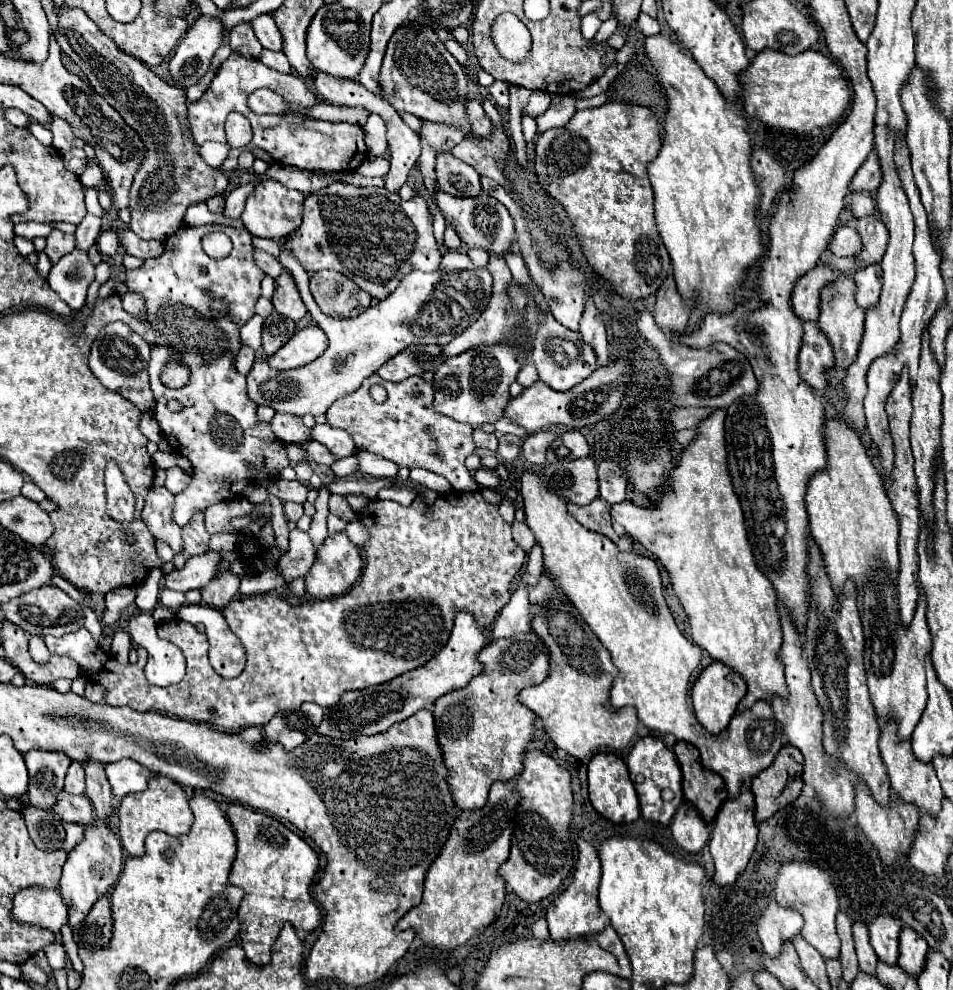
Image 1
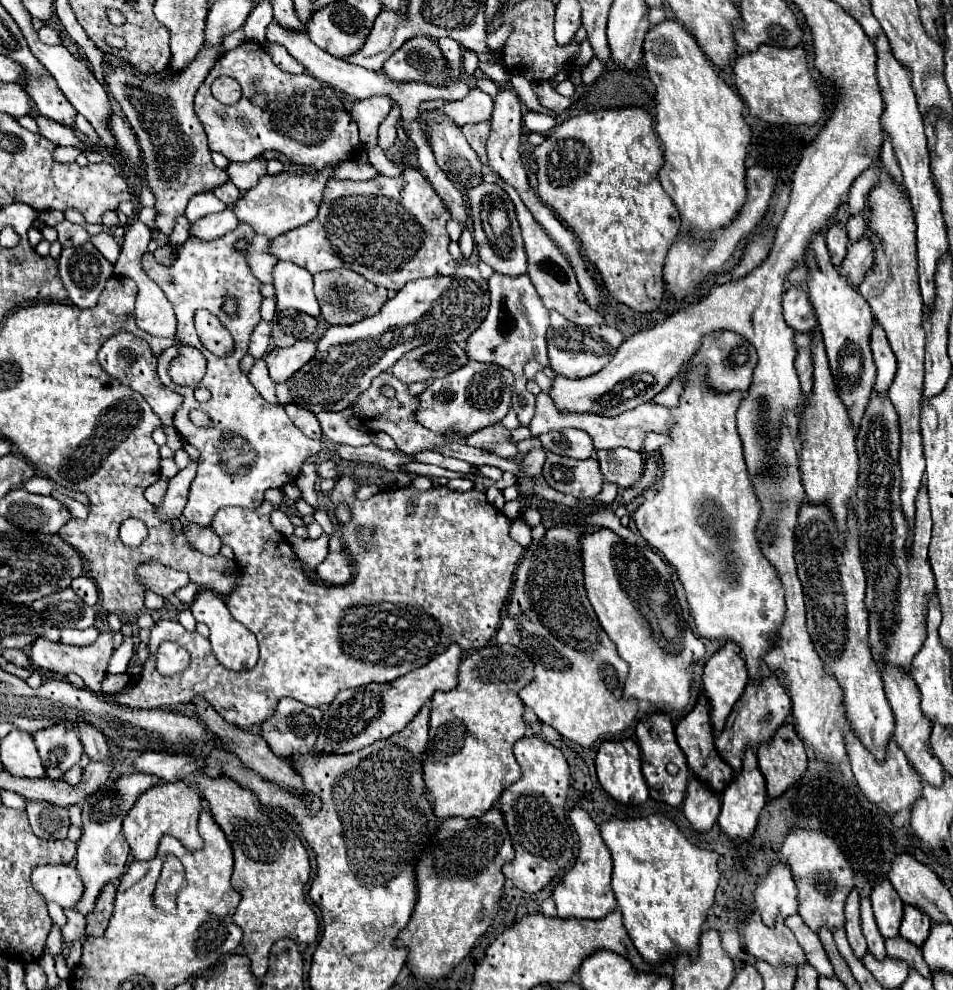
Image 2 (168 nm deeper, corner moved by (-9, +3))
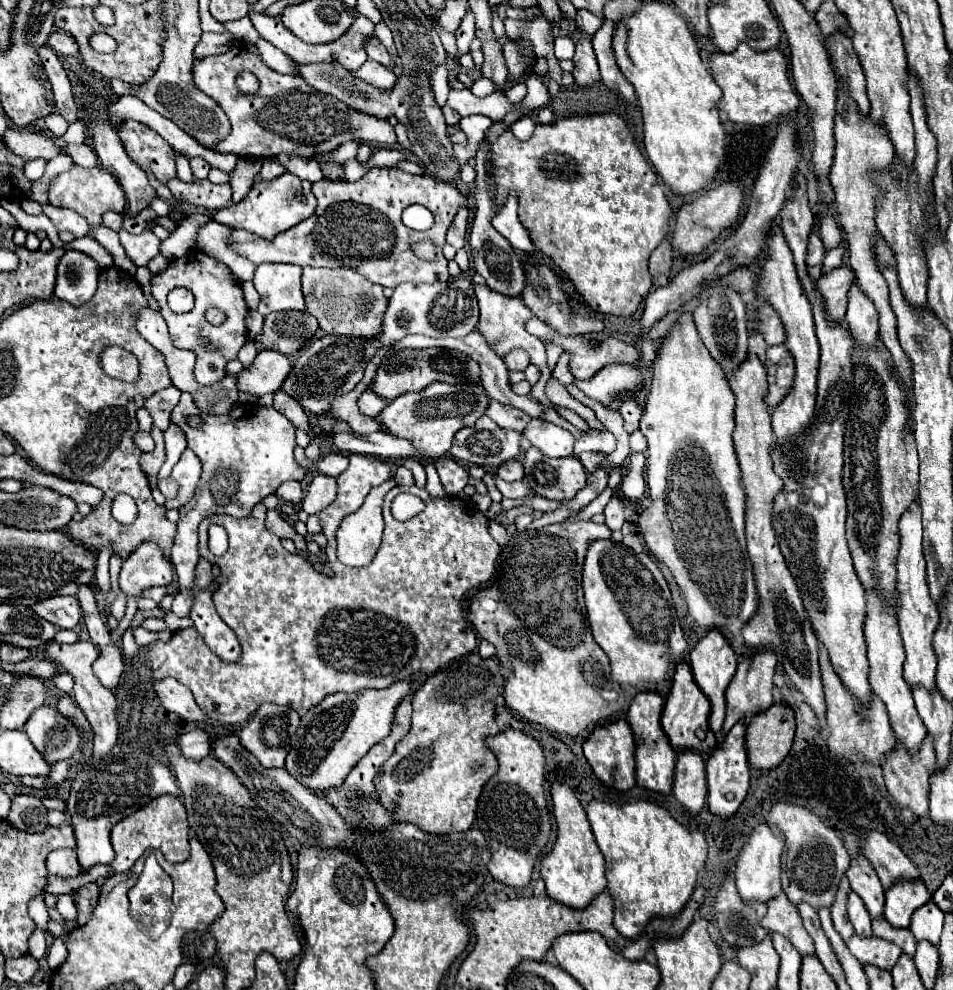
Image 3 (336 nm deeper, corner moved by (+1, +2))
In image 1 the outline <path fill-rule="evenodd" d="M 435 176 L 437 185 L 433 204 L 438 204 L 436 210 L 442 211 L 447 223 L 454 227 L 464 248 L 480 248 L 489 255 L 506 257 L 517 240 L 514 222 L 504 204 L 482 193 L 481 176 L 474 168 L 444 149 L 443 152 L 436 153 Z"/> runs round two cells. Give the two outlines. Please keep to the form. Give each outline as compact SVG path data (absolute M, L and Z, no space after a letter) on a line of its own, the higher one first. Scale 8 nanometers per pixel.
M436 153L435 176L436 188L442 189L445 194L457 197L476 197L482 193L481 176L474 168L465 164L452 153Z
M436 188L436 195L433 204L436 203L436 210L442 211L447 223L454 227L458 237L462 239L464 248L480 248L489 255L506 257L511 251L512 244L516 244L517 235L510 213L496 198L486 193L480 193L476 197L457 197L445 194L442 189Z

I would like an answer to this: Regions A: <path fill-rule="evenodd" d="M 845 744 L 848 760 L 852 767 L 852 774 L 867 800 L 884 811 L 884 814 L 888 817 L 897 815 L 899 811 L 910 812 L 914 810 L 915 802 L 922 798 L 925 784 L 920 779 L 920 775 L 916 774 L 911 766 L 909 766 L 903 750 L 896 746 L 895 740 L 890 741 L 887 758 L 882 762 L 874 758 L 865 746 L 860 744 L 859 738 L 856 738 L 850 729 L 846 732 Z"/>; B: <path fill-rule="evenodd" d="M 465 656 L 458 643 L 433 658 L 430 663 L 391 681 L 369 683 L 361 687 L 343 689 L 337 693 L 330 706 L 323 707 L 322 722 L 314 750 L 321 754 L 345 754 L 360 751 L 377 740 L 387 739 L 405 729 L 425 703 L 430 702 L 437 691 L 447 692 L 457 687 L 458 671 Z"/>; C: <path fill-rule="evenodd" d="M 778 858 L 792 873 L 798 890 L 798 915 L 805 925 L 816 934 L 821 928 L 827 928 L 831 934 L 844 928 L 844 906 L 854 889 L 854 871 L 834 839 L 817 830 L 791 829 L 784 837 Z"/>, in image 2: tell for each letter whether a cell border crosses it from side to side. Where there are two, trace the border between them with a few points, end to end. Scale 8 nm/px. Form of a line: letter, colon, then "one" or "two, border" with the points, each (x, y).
A: one
B: one
C: one

